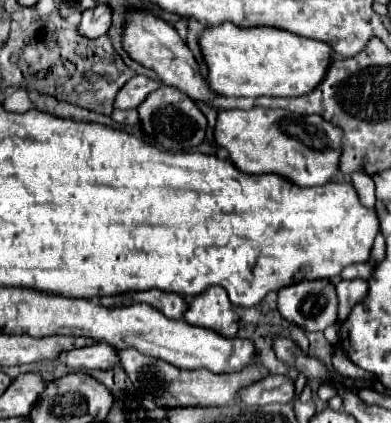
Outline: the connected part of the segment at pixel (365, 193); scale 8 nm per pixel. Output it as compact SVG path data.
M353 173L351 179L353 179L353 187L357 189L363 205L375 207L375 183L373 183L373 179L363 175L363 173Z

